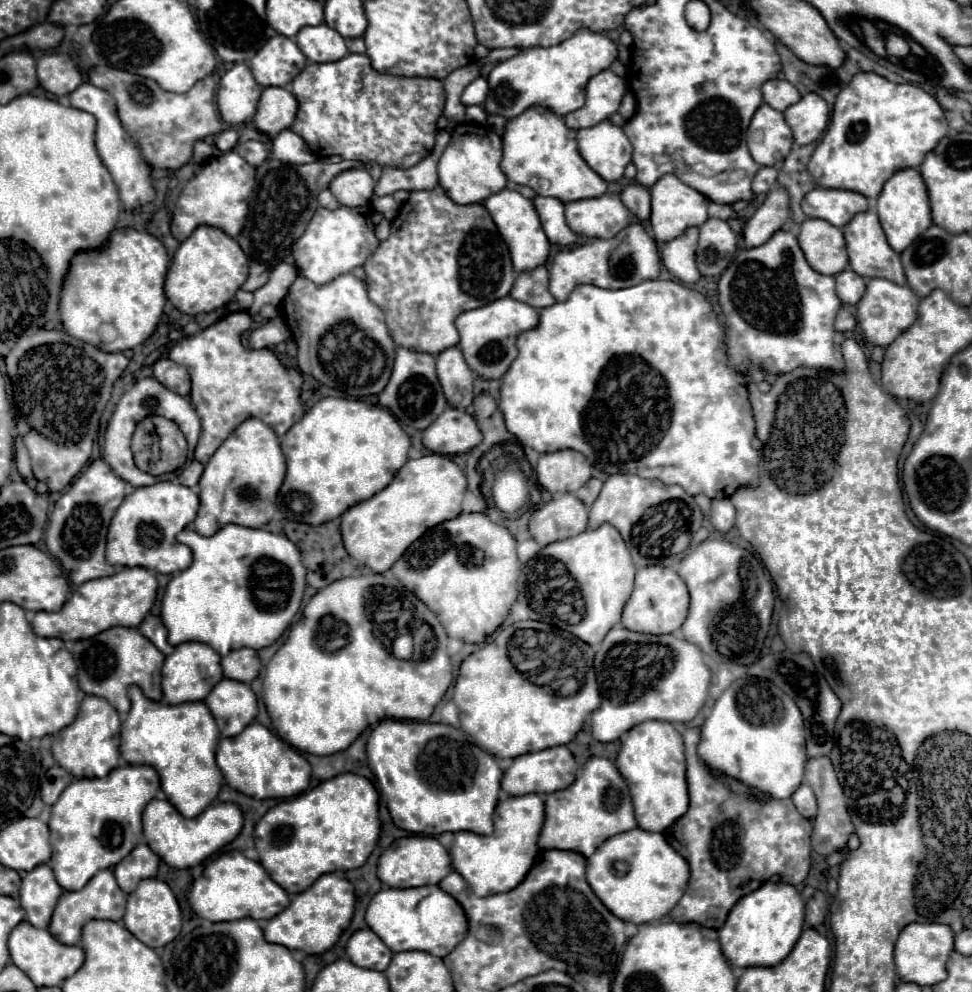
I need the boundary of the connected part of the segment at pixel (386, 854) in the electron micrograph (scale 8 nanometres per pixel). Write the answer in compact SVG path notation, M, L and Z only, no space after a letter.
M409 835L393 841L379 857L377 877L381 883L389 887L421 887L421 885L437 885L445 875L453 871L451 857L447 849L435 839L425 835Z

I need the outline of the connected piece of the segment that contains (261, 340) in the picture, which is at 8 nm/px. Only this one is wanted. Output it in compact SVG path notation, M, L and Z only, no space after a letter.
M275 317L275 319L267 321L265 325L261 325L259 329L251 331L249 345L251 345L251 349L273 349L275 345L287 341L289 337L291 337L291 331L289 331L287 323L281 317Z

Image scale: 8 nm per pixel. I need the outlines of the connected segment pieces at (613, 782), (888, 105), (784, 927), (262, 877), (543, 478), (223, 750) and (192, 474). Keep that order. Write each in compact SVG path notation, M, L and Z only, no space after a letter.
M591 757L571 787L545 795L545 825L539 835L539 847L567 849L589 857L605 839L633 827L637 827L637 821L625 779L621 779L615 763L609 759Z
M857 73L851 83L837 95L831 119L833 121L829 123L827 133L811 155L809 173L815 177L819 187L857 191L867 199L877 199L881 187L893 173L919 167L925 155L933 151L933 147L937 147L937 143L947 135L947 119L933 95L911 83L891 83L877 73Z
M763 883L757 891L741 897L725 925L719 929L721 951L735 967L773 967L789 955L805 923L805 901L789 883Z
M231 851L223 853L205 867L203 875L191 887L189 905L199 917L207 921L235 921L243 917L257 921L271 919L281 913L289 905L289 895L285 889L273 883L261 863L247 859L241 851Z
M573 449L543 453L535 467L539 485L549 493L575 493L591 479L591 469L585 455Z
M257 721L249 723L249 727L241 731L241 735L235 735L233 739L221 739L217 749L217 767L233 789L255 799L293 797L297 793L303 793L309 787L311 779L309 761Z
M191 461L179 475L179 483L185 485L185 487L195 487L201 479L201 471L203 471L203 465L197 463L197 461Z

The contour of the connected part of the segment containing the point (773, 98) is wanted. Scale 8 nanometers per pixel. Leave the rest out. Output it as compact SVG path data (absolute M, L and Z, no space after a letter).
M769 79L763 83L763 101L777 107L777 111L785 111L797 99L801 99L797 87L785 79Z

